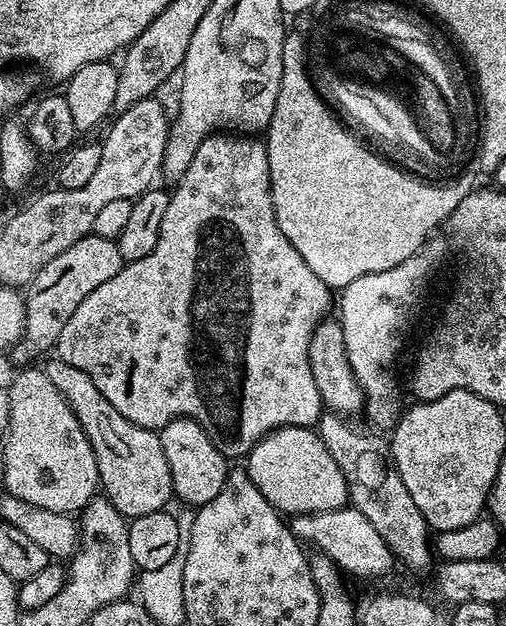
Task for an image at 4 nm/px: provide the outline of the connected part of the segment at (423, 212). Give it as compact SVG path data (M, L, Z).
M290 33L286 36L284 41L284 73L280 77L280 93L276 97L276 109L272 113L272 121L266 126L264 132L264 142L268 153L268 169L270 170L272 205L276 213L276 221L280 225L280 233L284 233L284 237L288 237L288 241L292 241L296 253L300 253L300 257L304 257L304 261L308 261L308 269L312 269L312 273L316 273L316 277L320 277L320 281L327 283L331 289L341 289L352 281L356 281L356 277L364 277L368 273L380 273L384 269L392 269L396 265L408 261L408 257L419 254L425 248L422 246L425 245L426 238L437 227L441 228L445 224L456 209L456 205L460 205L460 201L464 201L464 197L468 197L470 192L475 190L476 183L474 183L472 176L462 173L451 178L449 180L451 183L447 187L441 187L440 184L434 183L435 181L427 181L425 178L418 178L407 173L401 167L387 161L381 154L373 155L368 148L361 147L338 124L338 121L340 122L339 116L318 95L314 82L310 79L308 64L306 65L306 59L308 59L307 44L307 40L301 35Z

